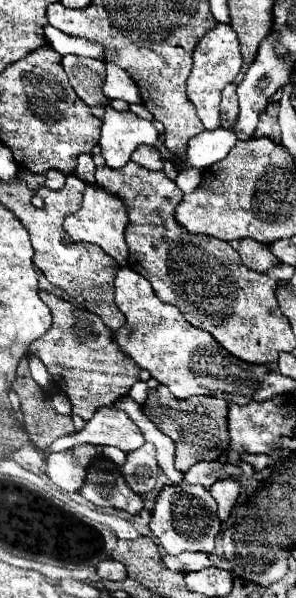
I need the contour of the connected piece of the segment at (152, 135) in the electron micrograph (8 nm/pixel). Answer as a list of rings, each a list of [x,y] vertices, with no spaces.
[[[108,105],[100,135],[100,147],[106,165],[112,169],[124,167],[138,145],[154,145],[166,159],[174,161],[174,155],[158,143],[158,133],[150,121],[136,117],[132,111],[116,111]]]

